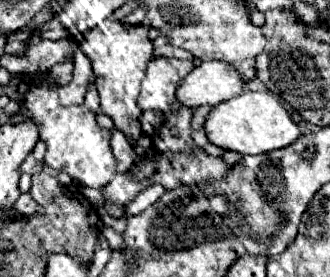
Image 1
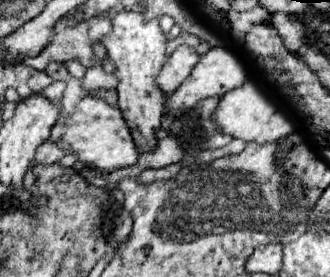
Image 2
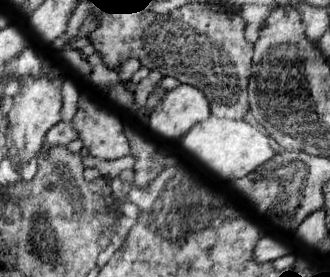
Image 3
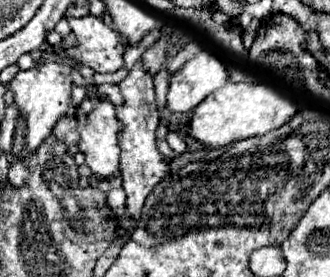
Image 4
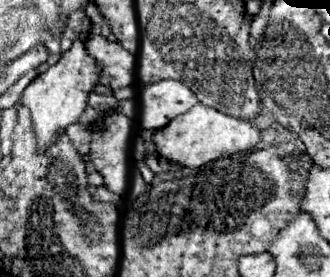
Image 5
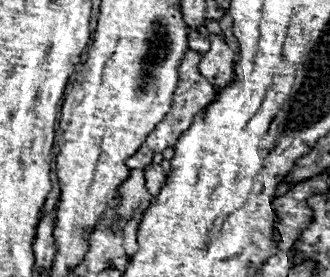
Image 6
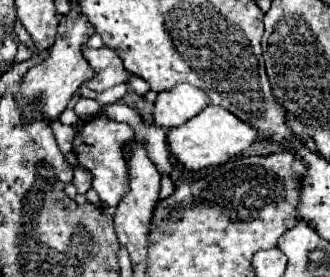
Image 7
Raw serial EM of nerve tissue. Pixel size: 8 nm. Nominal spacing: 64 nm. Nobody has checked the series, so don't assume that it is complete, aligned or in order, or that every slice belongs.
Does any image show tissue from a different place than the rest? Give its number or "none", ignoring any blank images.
6

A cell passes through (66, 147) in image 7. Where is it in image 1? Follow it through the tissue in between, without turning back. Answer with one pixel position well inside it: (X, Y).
(31, 167)

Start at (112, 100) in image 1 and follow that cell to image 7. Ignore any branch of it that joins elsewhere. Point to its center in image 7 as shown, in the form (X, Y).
(132, 219)

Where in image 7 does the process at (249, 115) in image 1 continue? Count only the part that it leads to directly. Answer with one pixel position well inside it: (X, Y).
(213, 136)

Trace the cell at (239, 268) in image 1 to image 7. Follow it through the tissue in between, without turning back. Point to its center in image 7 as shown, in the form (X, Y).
(270, 265)

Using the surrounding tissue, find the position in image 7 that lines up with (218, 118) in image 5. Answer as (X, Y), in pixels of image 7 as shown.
(231, 117)

